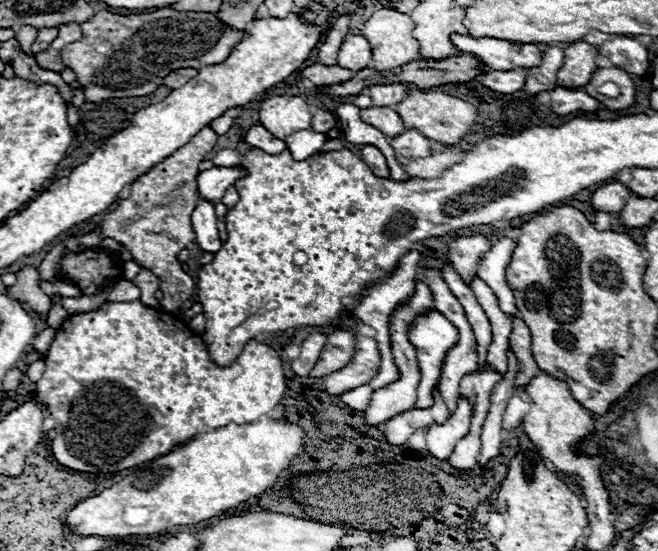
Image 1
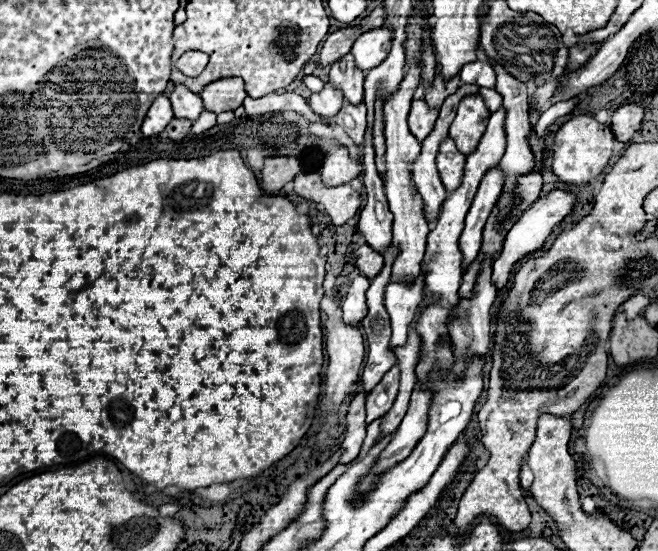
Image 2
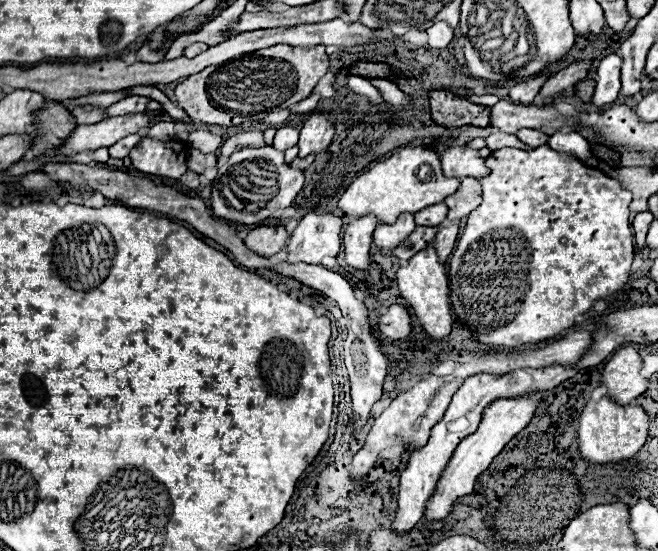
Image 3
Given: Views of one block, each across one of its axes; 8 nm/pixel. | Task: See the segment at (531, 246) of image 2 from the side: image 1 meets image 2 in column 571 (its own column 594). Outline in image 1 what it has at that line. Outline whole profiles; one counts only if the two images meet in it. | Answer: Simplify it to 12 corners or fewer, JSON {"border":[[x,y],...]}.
{"border":[[622,182],[600,186],[592,194],[594,212],[620,214],[632,198]]}

